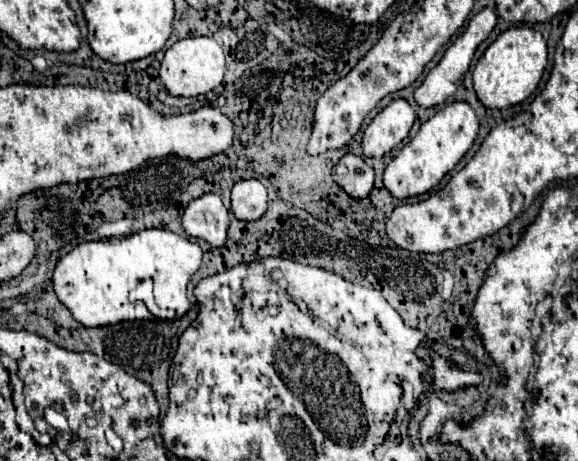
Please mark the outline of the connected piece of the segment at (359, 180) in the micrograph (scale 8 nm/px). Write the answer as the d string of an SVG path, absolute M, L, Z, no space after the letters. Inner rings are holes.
M346 153L332 169L332 179L354 199L364 199L374 187L374 171L362 157Z

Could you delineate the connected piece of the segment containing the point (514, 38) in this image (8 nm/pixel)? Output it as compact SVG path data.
M510 27L478 59L474 67L476 95L490 109L508 109L512 105L518 105L536 91L546 63L548 47L542 33L530 27Z

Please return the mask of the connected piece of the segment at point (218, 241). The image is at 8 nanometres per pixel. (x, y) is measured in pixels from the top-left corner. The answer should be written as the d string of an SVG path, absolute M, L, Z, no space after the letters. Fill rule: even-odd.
M206 193L190 201L182 215L184 231L196 239L204 239L214 247L224 245L228 223L228 209L214 193Z

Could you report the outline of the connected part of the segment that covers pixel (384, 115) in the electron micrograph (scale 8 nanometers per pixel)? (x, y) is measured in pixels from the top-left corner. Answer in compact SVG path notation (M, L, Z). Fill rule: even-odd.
M394 99L364 131L362 149L368 157L382 157L398 147L414 125L414 109L404 99Z

